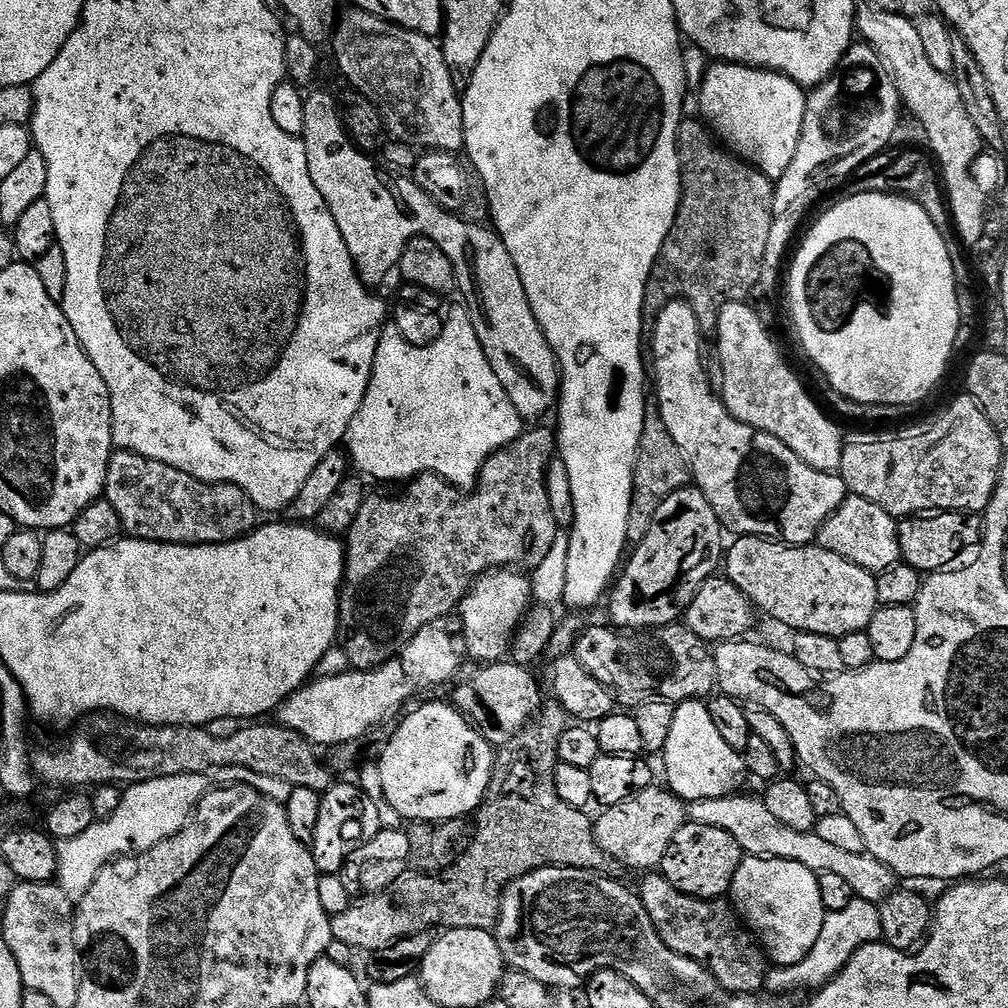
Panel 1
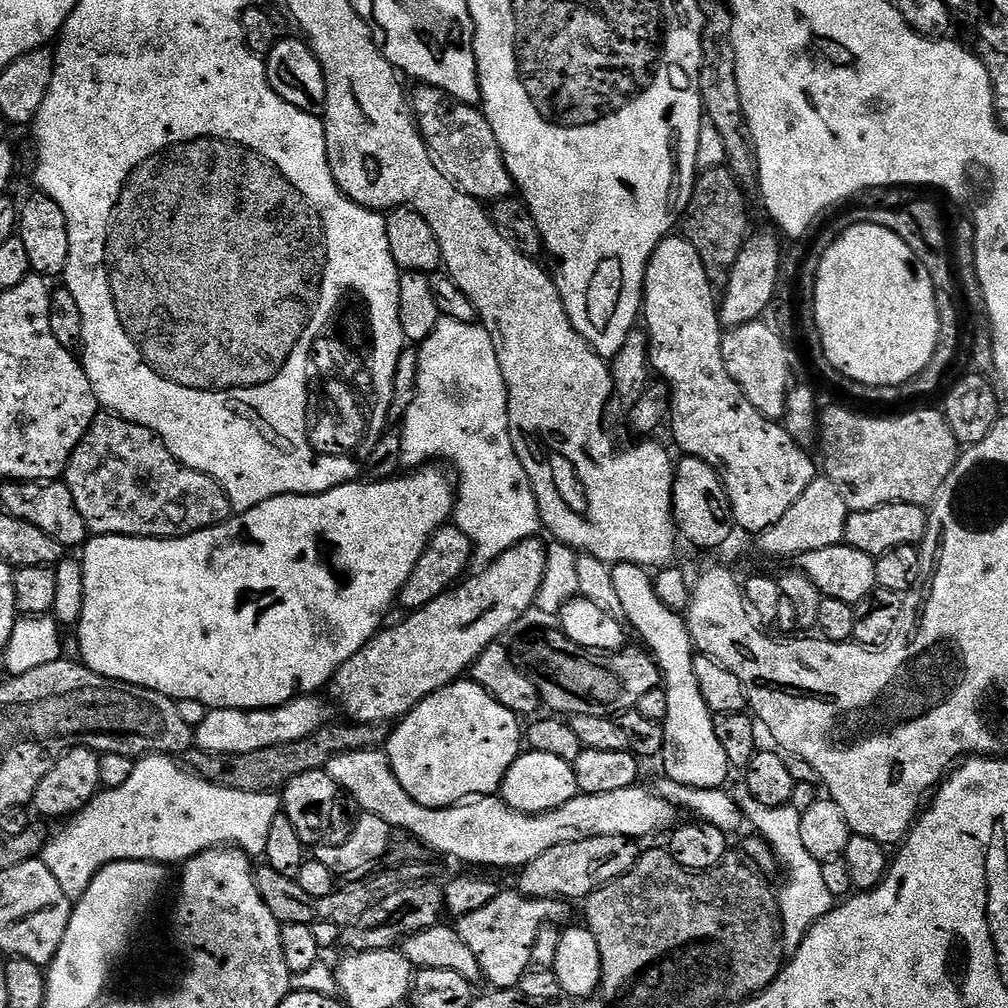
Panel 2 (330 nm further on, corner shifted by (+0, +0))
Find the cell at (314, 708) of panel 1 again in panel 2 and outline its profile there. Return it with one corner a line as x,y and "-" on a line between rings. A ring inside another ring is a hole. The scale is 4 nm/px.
312,694
297,696
277,708
213,708
206,714
202,723
195,725
194,744
199,751
214,754
250,754
250,750
266,750
270,746
278,746
286,742
298,742
318,729
325,727
328,712
324,704

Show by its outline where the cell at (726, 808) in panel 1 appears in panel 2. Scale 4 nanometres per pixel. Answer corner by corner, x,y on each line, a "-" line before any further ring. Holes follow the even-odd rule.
353,750
346,754
342,754
341,756
335,756
335,758
329,762
326,771
330,778
334,778
334,782
340,784
341,789
343,789
347,795
349,792
349,794
356,799
356,804
360,807
359,811
361,813
369,812
370,814
374,814
378,818
385,820
393,830
401,828
410,833
411,836
417,836
425,846
432,849
433,853
440,855
441,852
444,856
453,856
454,859
461,860
464,864
485,864
488,868
513,868
513,870
519,870
527,866
530,862
534,862
534,858
546,854
546,850
554,850
554,846
562,846
563,844
569,844
570,842
578,842
579,840
585,840
586,838
598,838
599,836
627,836
629,838
641,838
640,836
652,836
655,832
665,831
664,833
667,833
669,830
675,829
678,824
678,819
676,820
676,811
678,811
677,805
673,803
673,801
665,800
663,796
657,794
655,791
652,791
653,793
647,792
646,789
640,788
641,786
633,786
626,790
614,790
610,794
590,794
589,796
577,794
570,802
566,802
562,806
558,806
549,812
519,812
510,807
503,798
496,794
465,800
461,803
452,805
451,808
427,808
418,802
414,802
414,798
410,798
410,794
406,794
406,790
402,790
402,782
398,782
398,778
394,778
394,770
390,766
388,757
383,751
359,752
359,750

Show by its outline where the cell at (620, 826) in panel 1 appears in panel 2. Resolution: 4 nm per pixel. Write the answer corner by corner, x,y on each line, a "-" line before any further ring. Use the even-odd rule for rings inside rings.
599,836
554,846
554,850
546,850
546,854
519,869
518,891
524,896
543,900
563,898
568,902
583,901
596,888
625,876
636,865
636,859
642,851
641,845
636,844
639,843
627,836

